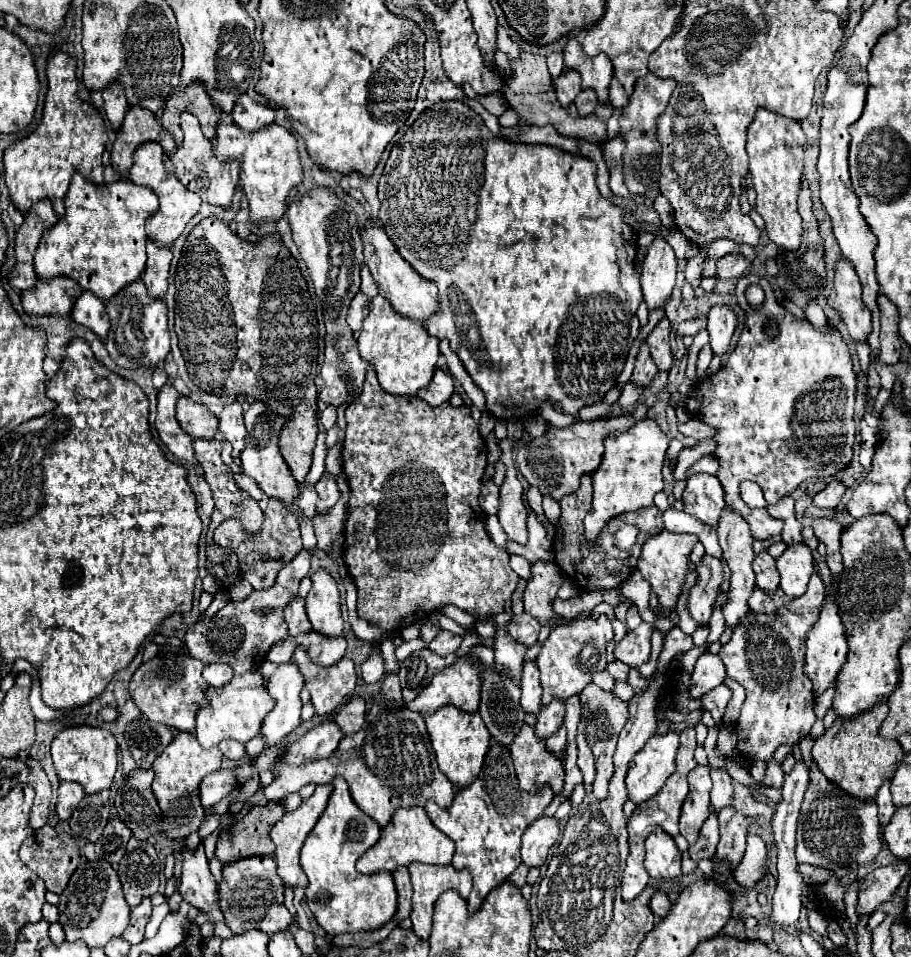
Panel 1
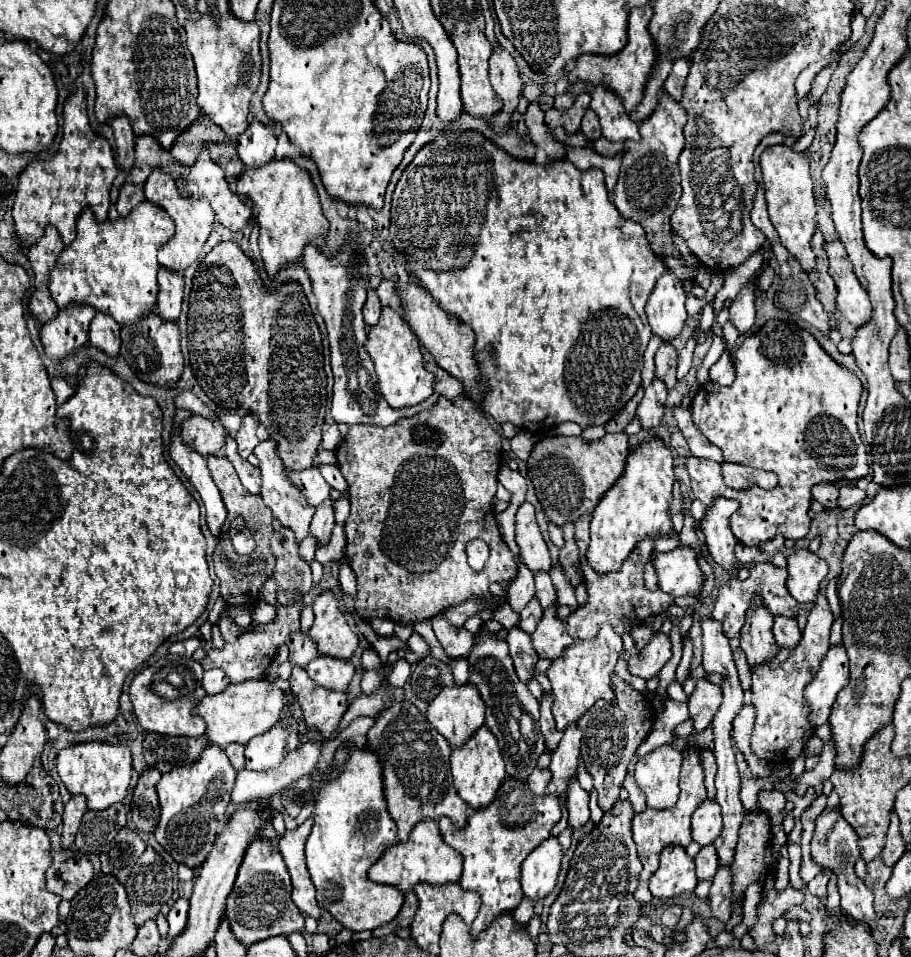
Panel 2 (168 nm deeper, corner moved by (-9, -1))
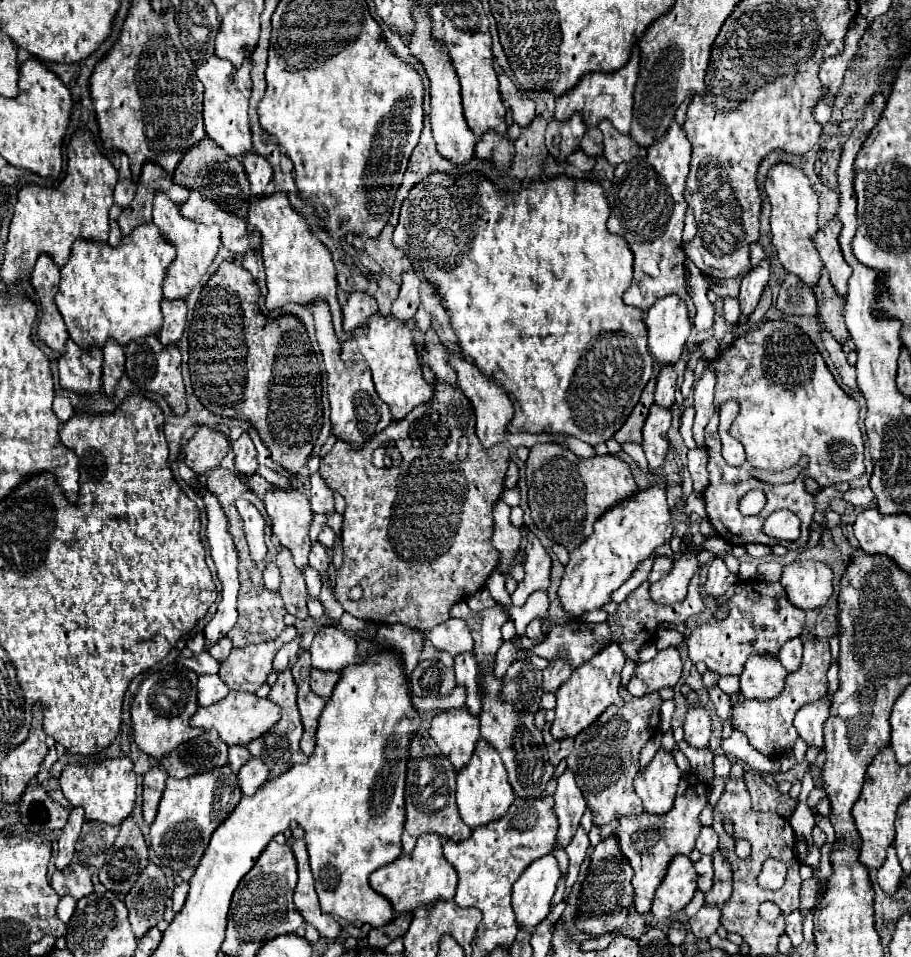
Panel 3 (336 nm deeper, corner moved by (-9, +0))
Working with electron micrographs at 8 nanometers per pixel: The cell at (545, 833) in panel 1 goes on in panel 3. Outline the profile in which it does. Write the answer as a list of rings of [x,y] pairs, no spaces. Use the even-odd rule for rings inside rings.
[[[552,854],[534,860],[520,874],[512,892],[512,908],[520,926],[534,932],[534,926],[546,918],[558,878],[560,870]]]

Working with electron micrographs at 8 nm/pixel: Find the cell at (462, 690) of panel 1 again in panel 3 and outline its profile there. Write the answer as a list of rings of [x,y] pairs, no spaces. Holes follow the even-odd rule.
[[[466,706],[444,710],[432,718],[430,736],[458,770],[470,760],[480,738],[478,716],[470,714]]]

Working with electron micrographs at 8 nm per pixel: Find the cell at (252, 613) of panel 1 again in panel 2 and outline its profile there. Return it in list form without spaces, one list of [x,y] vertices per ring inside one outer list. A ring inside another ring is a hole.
[[[296,601],[294,605],[286,605],[286,607],[276,603],[276,609],[278,609],[278,617],[272,623],[268,623],[268,625],[252,625],[252,631],[242,633],[242,637],[238,637],[234,643],[226,643],[224,649],[208,651],[208,655],[200,661],[202,669],[204,671],[222,669],[226,673],[226,677],[230,679],[230,683],[242,683],[246,679],[264,679],[266,669],[276,659],[278,645],[284,643],[290,633],[296,633],[300,629],[302,601]]]

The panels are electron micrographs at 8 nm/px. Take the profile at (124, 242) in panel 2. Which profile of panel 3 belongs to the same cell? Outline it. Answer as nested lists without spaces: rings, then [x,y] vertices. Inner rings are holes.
[[[152,222],[136,226],[128,236],[122,236],[118,246],[110,246],[108,242],[100,244],[94,240],[78,238],[72,244],[72,254],[68,262],[62,266],[62,280],[60,280],[60,292],[56,294],[56,306],[68,326],[70,338],[78,346],[90,346],[96,342],[98,346],[104,346],[108,338],[114,338],[118,344],[128,344],[130,340],[144,338],[148,334],[158,334],[162,328],[162,312],[160,312],[160,300],[162,300],[162,280],[166,274],[166,268],[170,260],[174,260],[174,244],[170,244],[160,228]]]

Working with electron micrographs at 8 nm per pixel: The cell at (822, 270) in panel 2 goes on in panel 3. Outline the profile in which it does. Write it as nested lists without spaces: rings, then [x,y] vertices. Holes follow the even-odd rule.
[[[822,268],[822,276],[820,276],[818,284],[814,286],[814,294],[818,300],[818,312],[820,312],[822,324],[832,332],[832,336],[840,344],[846,342],[848,340],[848,328],[844,324],[844,300],[838,298],[838,294],[834,292],[826,268]]]

